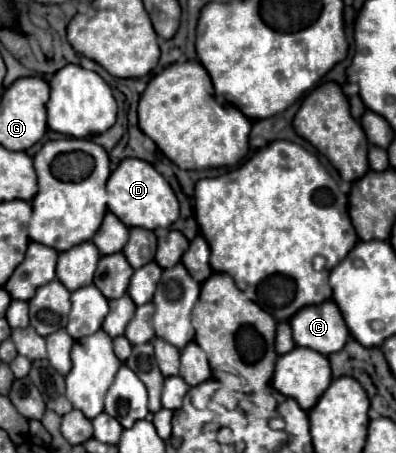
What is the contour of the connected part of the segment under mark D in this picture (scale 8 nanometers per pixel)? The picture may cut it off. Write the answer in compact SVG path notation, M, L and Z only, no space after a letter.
M109 159L109 179L107 179L107 193L109 191L109 201L107 201L107 209L117 217L117 219L123 219L123 225L127 225L127 227L143 227L143 229L149 229L149 231L155 231L155 229L159 229L159 227L169 227L169 225L173 225L175 221L177 221L177 217L179 217L179 201L177 201L177 197L175 197L175 193L173 193L173 189L169 187L169 183L163 179L163 175L159 173L159 171L155 171L155 167L153 165L149 165L147 161L141 161L141 159L123 159L117 165L117 169L110 171L110 159Z

